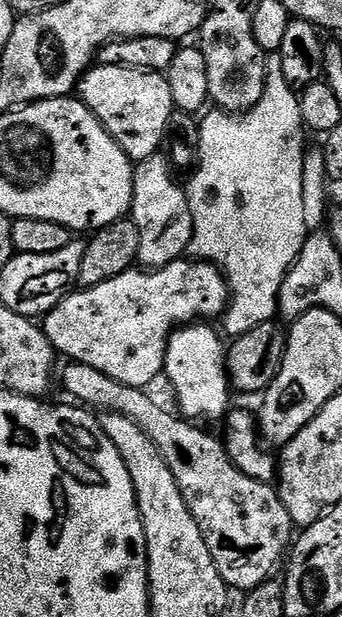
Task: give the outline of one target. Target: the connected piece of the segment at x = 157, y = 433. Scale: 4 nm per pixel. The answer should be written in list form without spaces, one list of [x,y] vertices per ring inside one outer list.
[[[69,362],[67,366],[61,375],[59,372],[58,383],[72,398],[69,400],[100,413],[130,417],[130,421],[134,421],[134,425],[138,425],[138,429],[142,429],[142,433],[146,433],[146,437],[158,445],[158,453],[162,453],[162,461],[170,465],[170,473],[174,473],[174,481],[178,481],[178,489],[182,489],[182,501],[186,501],[194,521],[198,521],[198,529],[202,529],[202,537],[206,537],[206,549],[210,549],[210,557],[214,557],[214,565],[229,588],[236,590],[237,587],[240,593],[247,593],[273,578],[275,571],[272,570],[279,565],[280,558],[282,563],[294,539],[294,524],[290,513],[286,513],[286,505],[282,505],[279,490],[240,472],[231,463],[225,444],[219,438],[216,440],[210,432],[200,428],[203,426],[181,417],[175,410],[167,411],[141,388],[116,383],[114,377],[106,377],[106,373],[98,373],[98,369],[85,363]]]

